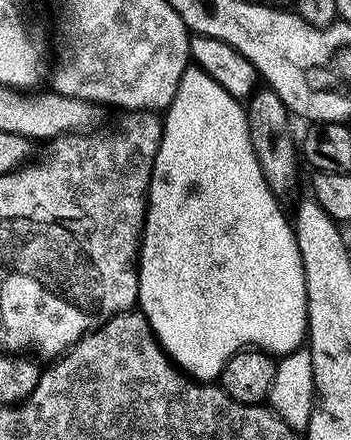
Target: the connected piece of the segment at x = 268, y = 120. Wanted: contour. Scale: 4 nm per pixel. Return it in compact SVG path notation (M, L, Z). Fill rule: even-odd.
M258 89L248 99L246 120L248 121L248 133L252 141L252 149L260 161L264 181L268 181L268 189L272 189L272 193L280 201L287 201L286 199L290 198L293 200L299 194L297 191L300 151L296 146L296 139L294 143L293 137L290 136L292 116L287 111L284 101L280 101L280 97L274 91Z

